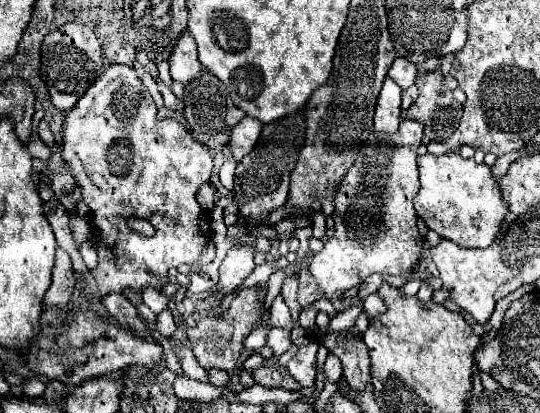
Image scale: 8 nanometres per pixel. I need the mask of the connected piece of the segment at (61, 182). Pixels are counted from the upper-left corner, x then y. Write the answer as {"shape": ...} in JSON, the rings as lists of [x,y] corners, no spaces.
{"shape":[[[63,171],[63,173],[55,173],[53,177],[51,177],[51,187],[53,187],[53,191],[55,191],[55,199],[61,195],[61,193],[71,193],[71,191],[75,191],[77,189],[77,181],[75,181],[75,177],[69,173],[69,171]]]}

